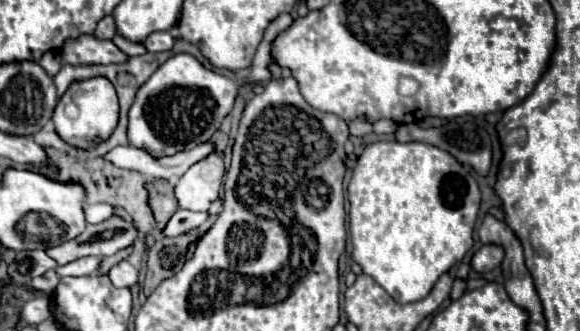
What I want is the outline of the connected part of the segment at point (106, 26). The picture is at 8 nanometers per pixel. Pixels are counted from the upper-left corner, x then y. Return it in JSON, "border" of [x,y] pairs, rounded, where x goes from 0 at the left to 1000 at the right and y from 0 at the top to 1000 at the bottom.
{"border":[[[181,48],[181,54],[167,73],[160,109],[164,109],[164,115],[195,115],[195,109],[198,109],[198,73],[195,73],[195,54],[191,54],[191,48]]]}

